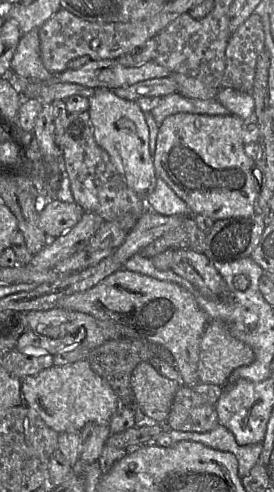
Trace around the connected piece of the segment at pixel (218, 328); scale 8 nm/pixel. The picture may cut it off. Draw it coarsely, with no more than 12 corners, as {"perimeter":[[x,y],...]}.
{"perimeter":[[210,319],[200,342],[198,381],[223,387],[253,349]]}

